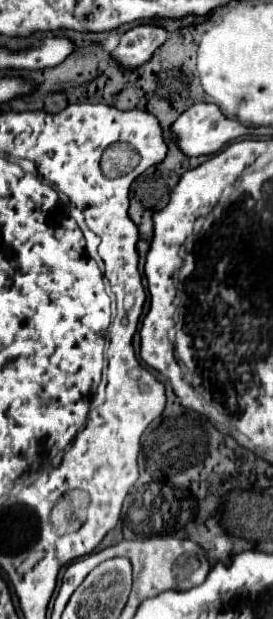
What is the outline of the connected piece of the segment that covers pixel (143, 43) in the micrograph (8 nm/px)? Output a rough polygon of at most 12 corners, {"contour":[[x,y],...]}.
{"contour":[[135,25],[111,53],[139,67],[165,43],[161,25]]}

